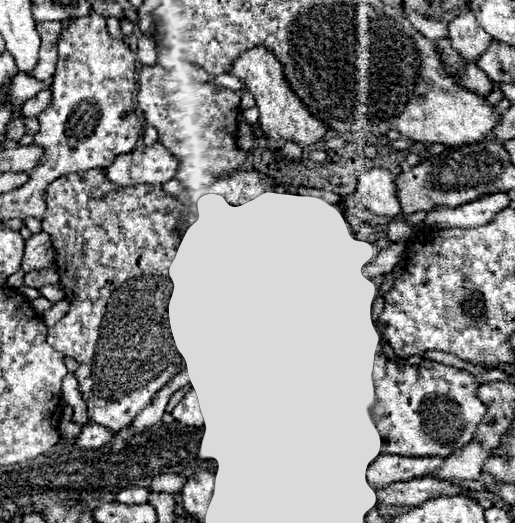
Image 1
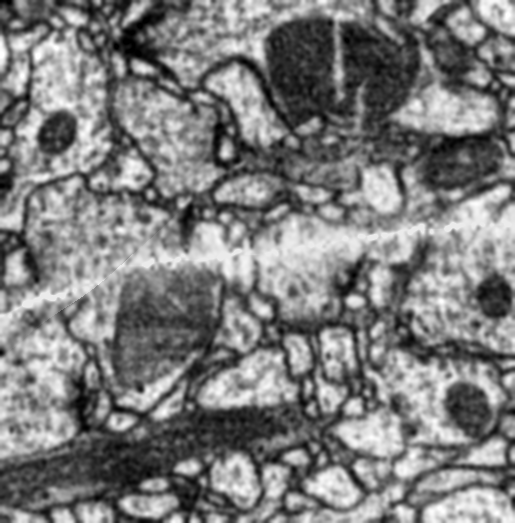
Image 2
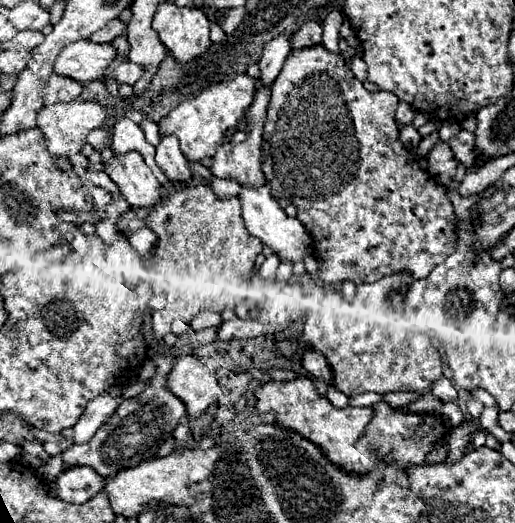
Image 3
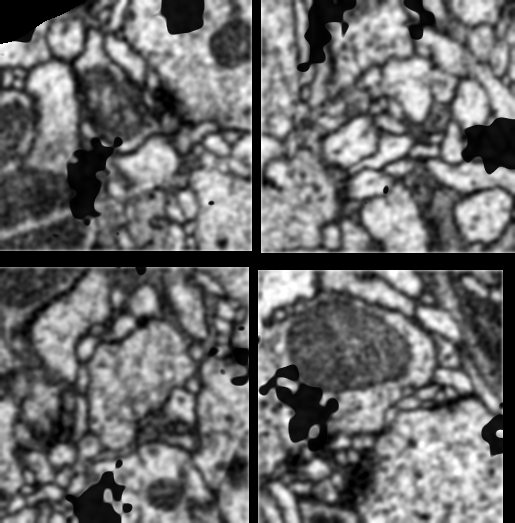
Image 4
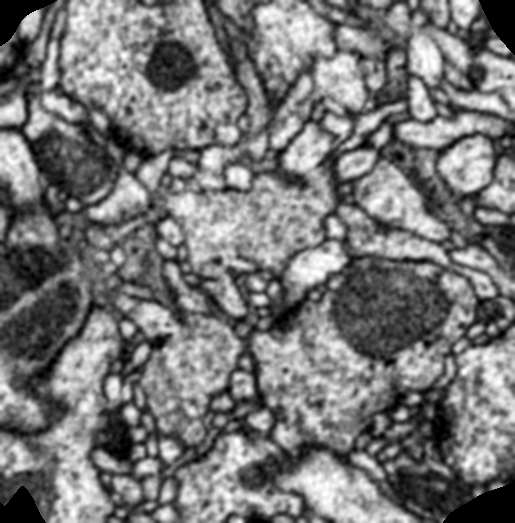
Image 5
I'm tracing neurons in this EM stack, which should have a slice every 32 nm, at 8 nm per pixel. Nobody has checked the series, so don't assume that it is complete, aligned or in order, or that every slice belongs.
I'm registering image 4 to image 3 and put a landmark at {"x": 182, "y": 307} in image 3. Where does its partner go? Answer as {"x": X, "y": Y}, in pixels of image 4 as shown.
{"x": 202, "y": 185}

